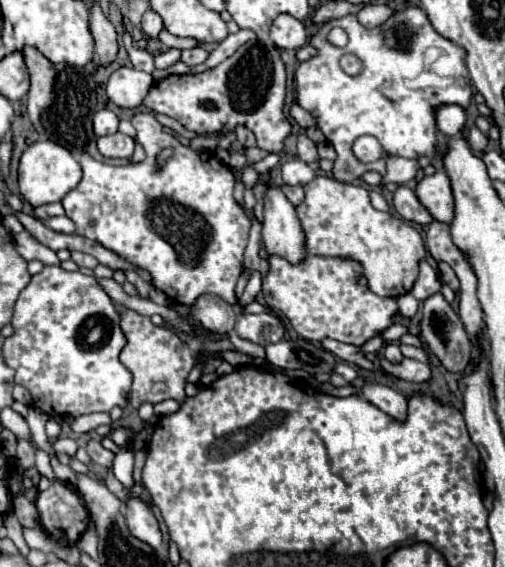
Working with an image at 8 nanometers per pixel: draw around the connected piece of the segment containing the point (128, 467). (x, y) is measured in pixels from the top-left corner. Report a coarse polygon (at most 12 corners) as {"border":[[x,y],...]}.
{"border":[[121,448],[115,454],[113,472],[125,484],[133,486],[133,450]]}

